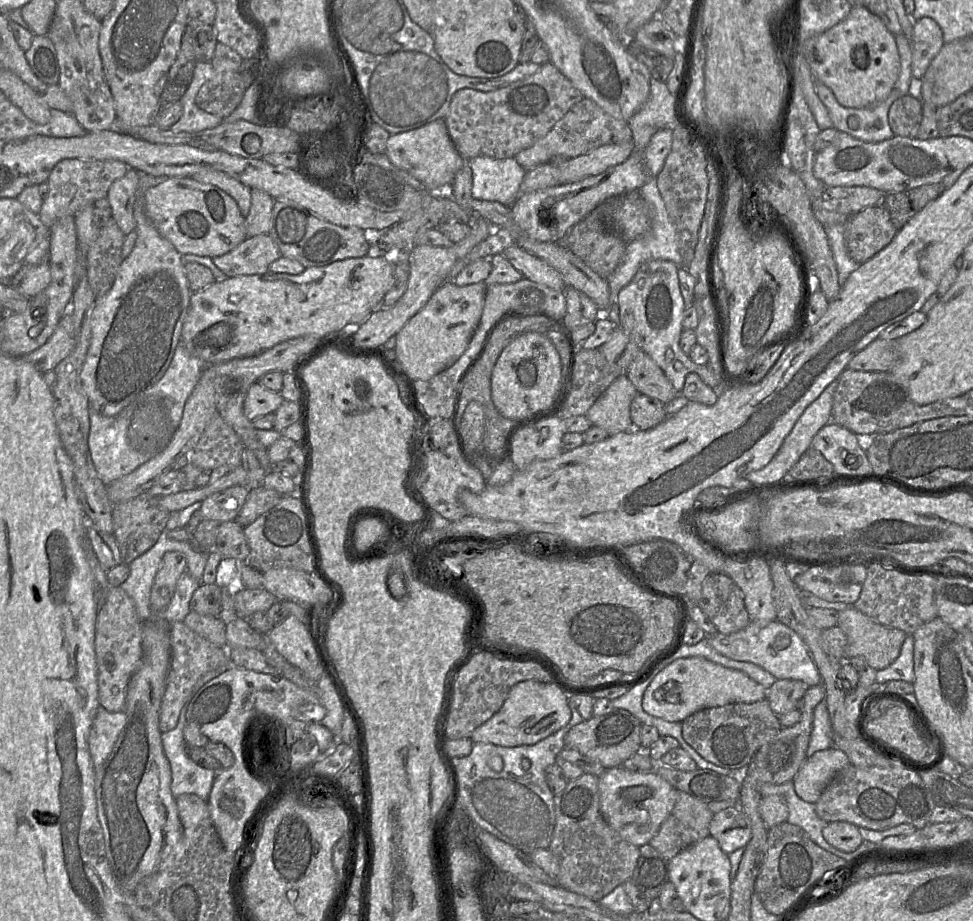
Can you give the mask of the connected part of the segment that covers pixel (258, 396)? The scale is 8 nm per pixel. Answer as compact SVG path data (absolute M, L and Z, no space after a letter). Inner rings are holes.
M255 382L249 388L244 401L244 414L250 421L269 413L275 413L284 399L281 392L277 393Z

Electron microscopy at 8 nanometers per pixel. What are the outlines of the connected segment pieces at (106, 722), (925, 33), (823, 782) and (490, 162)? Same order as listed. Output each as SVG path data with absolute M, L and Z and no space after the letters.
M100 706L94 719L88 745L94 767L100 767L113 751L119 734L127 724L124 712L108 712Z
M929 17L914 22L911 37L911 74L921 79L930 62L944 45L940 26Z
M832 746L807 757L793 779L797 795L804 801L816 803L835 775L850 764L846 753Z
M477 156L467 163L472 171L473 198L512 206L520 196L526 170L514 158Z

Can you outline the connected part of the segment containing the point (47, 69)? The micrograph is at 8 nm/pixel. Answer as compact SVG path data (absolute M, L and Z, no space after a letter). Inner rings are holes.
M35 35L25 58L34 74L44 83L59 83L59 64L55 47L48 35Z

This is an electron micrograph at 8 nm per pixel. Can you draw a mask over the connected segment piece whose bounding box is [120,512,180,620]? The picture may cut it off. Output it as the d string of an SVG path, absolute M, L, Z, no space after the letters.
M170 512L165 528L155 544L129 564L129 575L120 587L132 598L142 620L151 615L150 591L155 575L167 550L180 550L178 541L170 538L168 532L178 527L179 513Z

